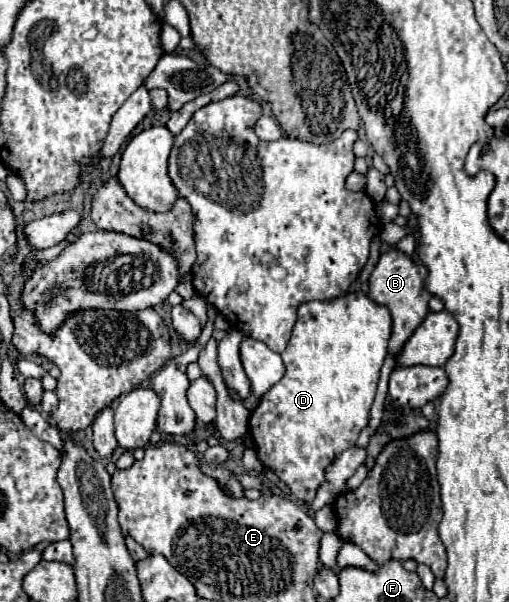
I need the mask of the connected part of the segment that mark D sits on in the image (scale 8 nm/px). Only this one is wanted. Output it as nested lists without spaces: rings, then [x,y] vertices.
[[[347,293],[343,297],[335,297],[331,301],[305,301],[299,305],[297,309],[297,323],[293,327],[293,335],[289,339],[289,345],[287,349],[281,353],[281,359],[285,363],[285,379],[277,381],[257,403],[257,407],[251,411],[251,419],[249,419],[249,433],[255,441],[255,447],[257,447],[257,455],[259,459],[263,461],[263,465],[267,469],[271,469],[281,481],[285,481],[291,489],[291,493],[301,499],[301,501],[307,501],[311,503],[315,493],[317,493],[317,487],[325,481],[325,467],[345,449],[353,447],[355,441],[357,441],[357,435],[363,427],[367,427],[369,423],[369,411],[371,411],[371,405],[373,405],[373,399],[375,399],[375,391],[377,391],[377,381],[379,381],[379,371],[381,371],[381,365],[387,357],[387,345],[389,345],[389,337],[391,337],[391,313],[385,305],[379,305],[375,301],[371,301],[367,295],[363,293]]]

